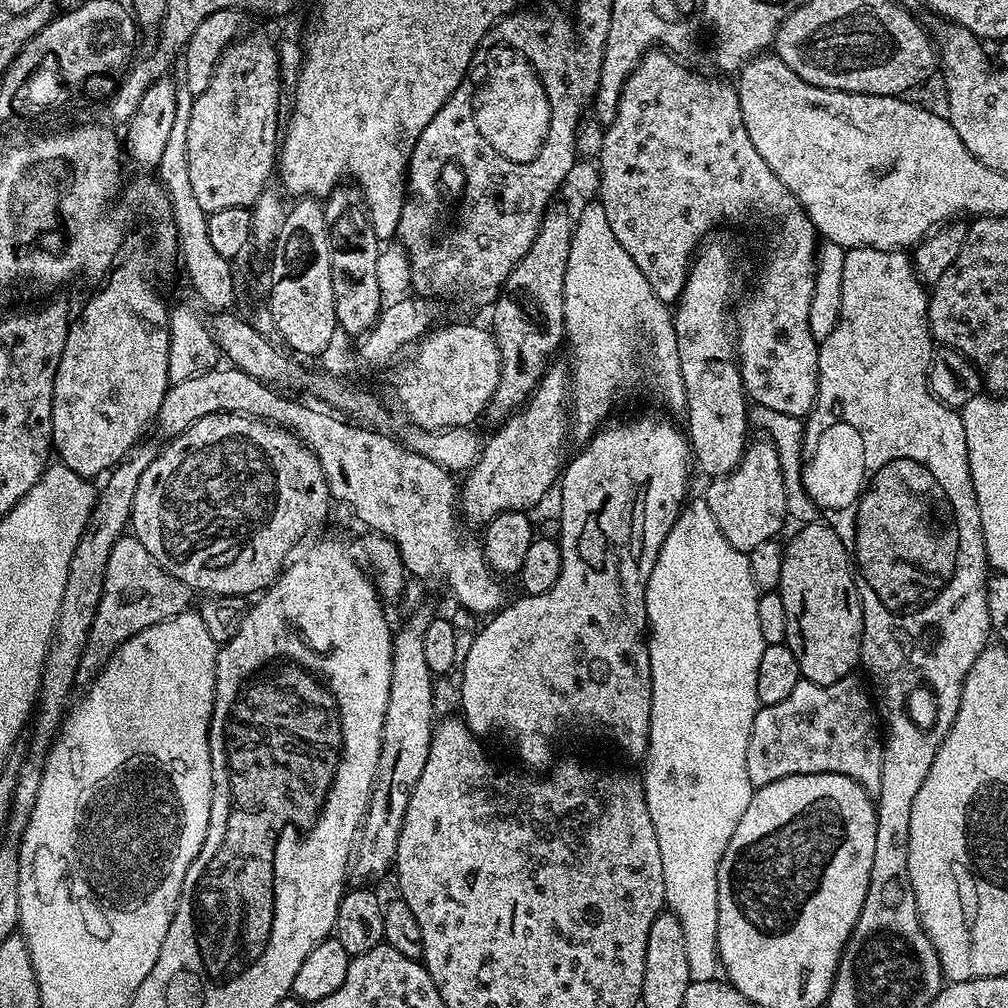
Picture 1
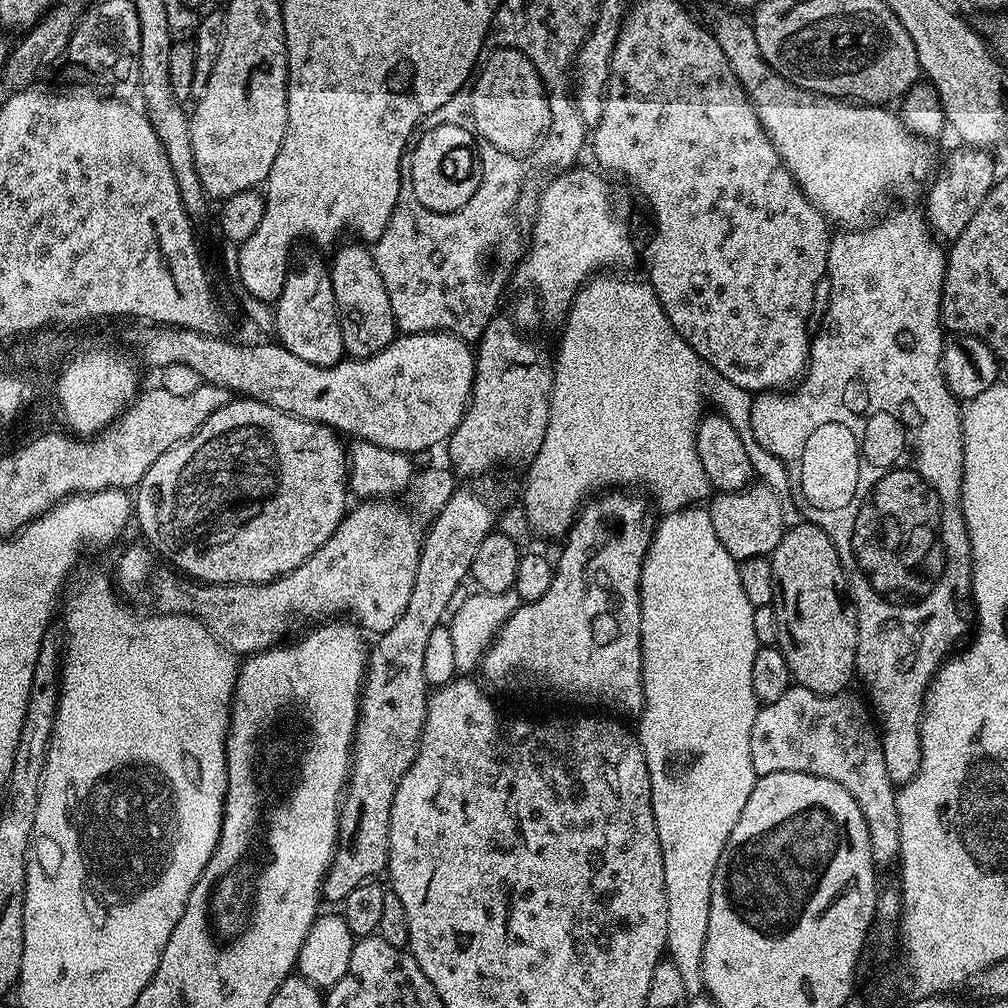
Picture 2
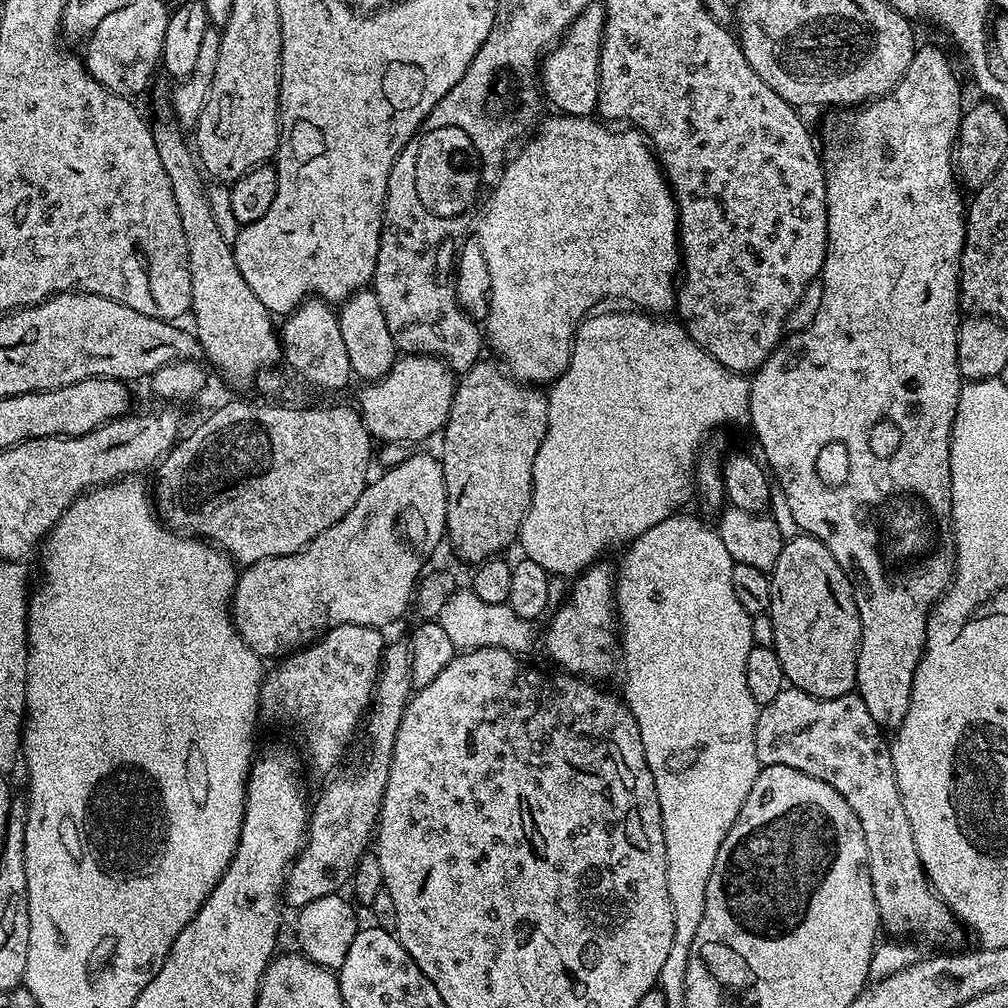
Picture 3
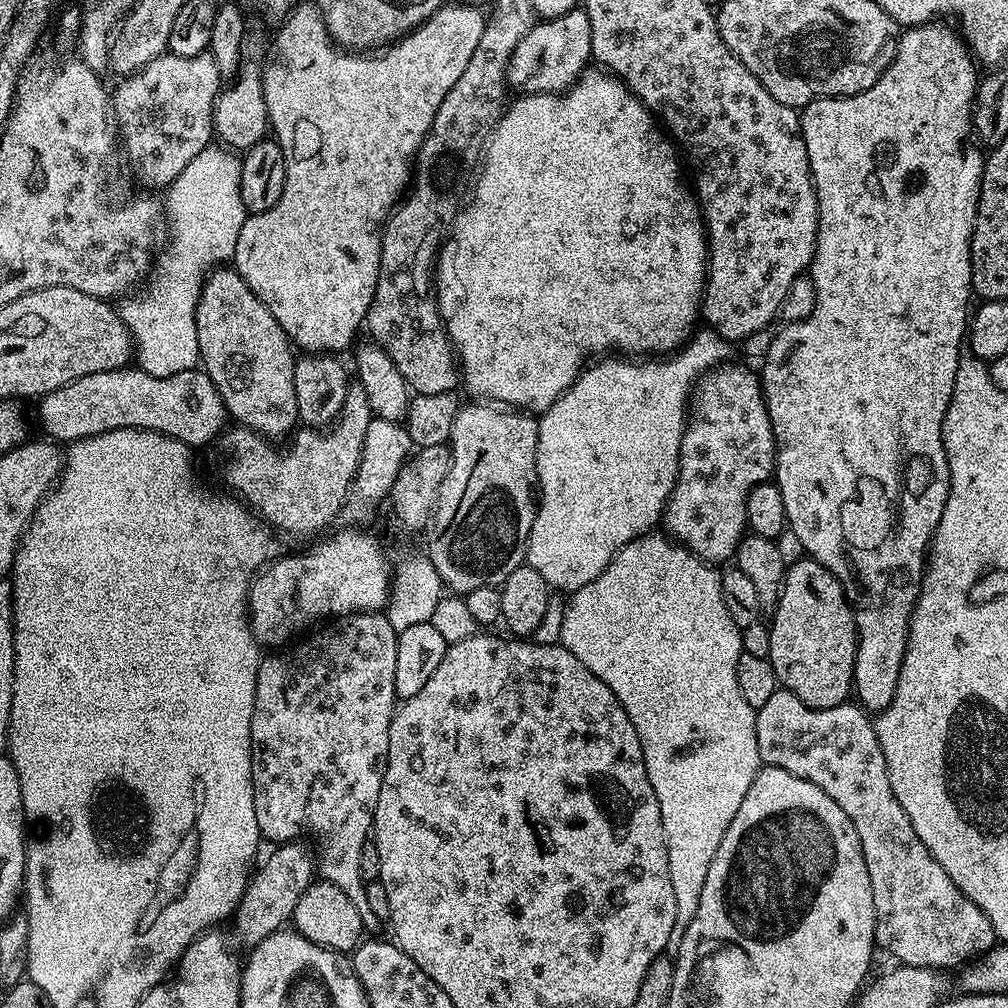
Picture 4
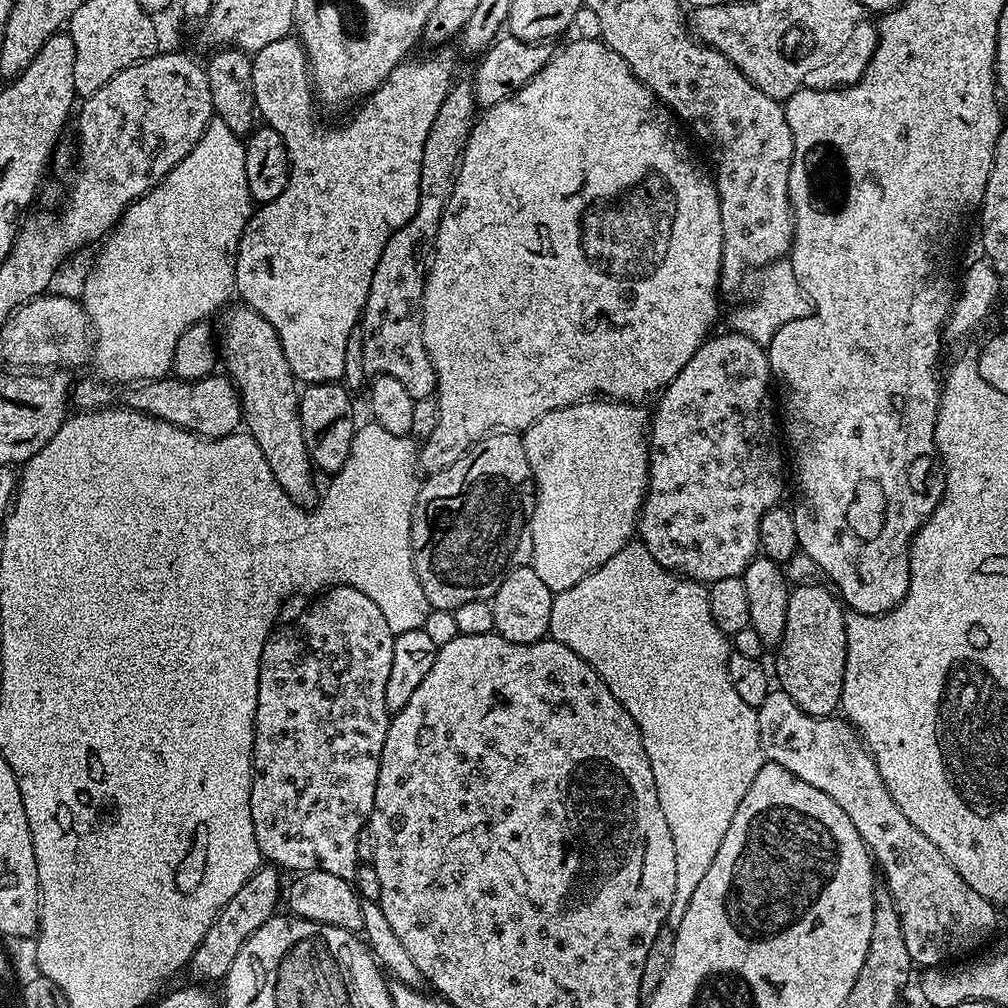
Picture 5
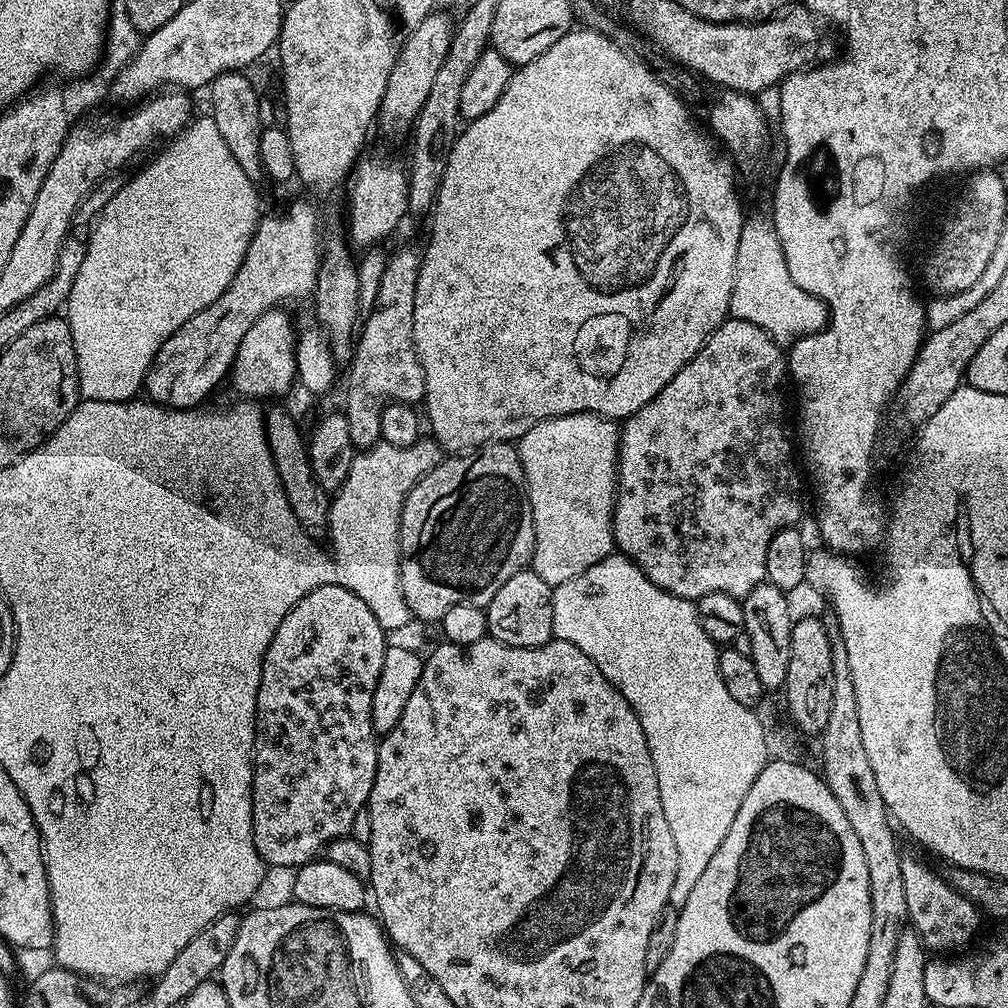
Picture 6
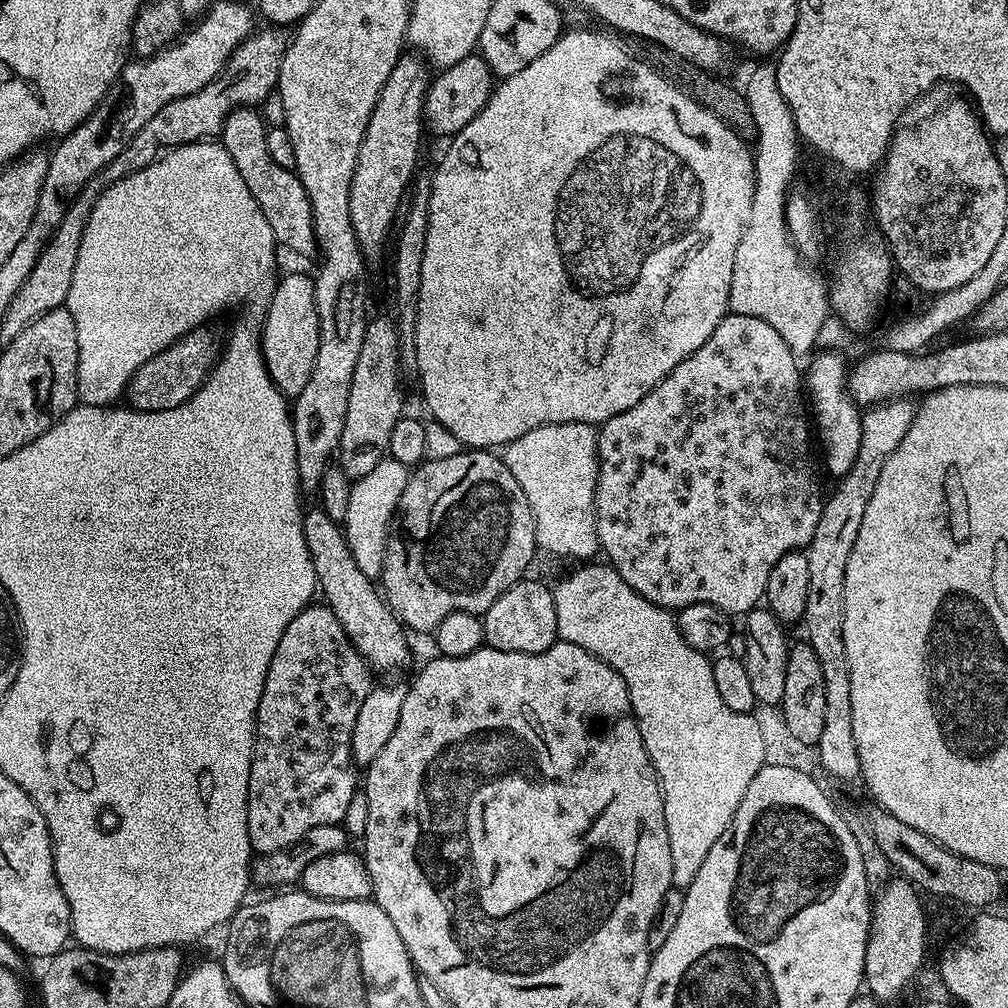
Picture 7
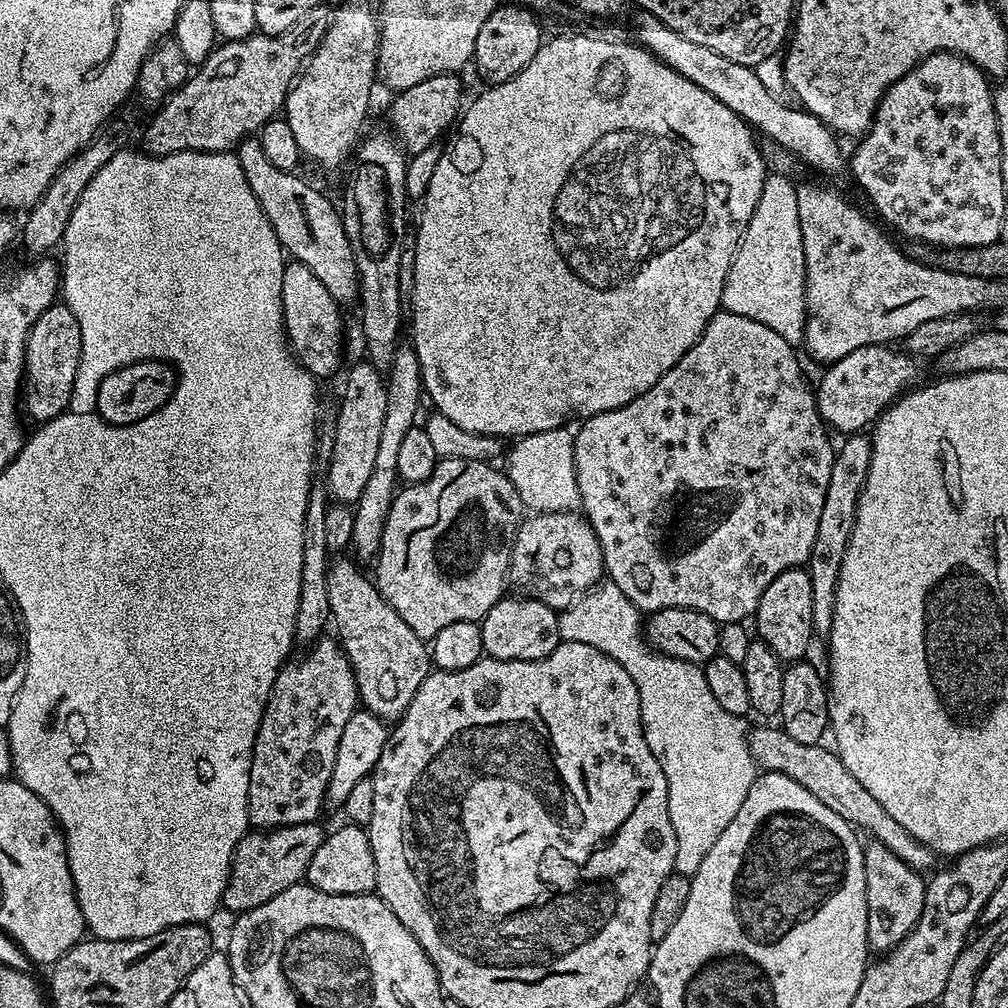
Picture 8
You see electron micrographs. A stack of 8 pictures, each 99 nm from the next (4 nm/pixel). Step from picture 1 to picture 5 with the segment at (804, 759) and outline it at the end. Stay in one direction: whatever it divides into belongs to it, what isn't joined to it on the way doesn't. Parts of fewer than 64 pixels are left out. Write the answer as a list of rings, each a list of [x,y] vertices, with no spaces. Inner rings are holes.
[[[769,690],[766,702],[756,709],[756,717],[765,761],[790,770],[802,782],[810,782],[814,790],[830,794],[854,822],[854,830],[858,830],[872,853],[879,875],[884,875],[882,884],[898,910],[913,965],[944,966],[975,953],[979,944],[987,945],[993,939],[997,905],[968,885],[958,870],[946,862],[942,850],[898,810],[898,802],[890,798],[890,790],[886,790],[886,782],[878,774],[876,760],[847,719],[806,714],[790,694],[779,690]]]

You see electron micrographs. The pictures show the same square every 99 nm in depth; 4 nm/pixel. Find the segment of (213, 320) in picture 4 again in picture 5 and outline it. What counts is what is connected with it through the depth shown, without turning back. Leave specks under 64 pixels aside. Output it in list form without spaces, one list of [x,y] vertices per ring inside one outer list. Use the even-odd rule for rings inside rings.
[[[237,306],[233,312],[225,311],[223,313],[224,321],[218,324],[218,356],[222,361],[223,371],[229,380],[236,385],[236,395],[240,397],[240,410],[242,413],[243,427],[258,442],[258,447],[262,449],[262,454],[266,462],[270,462],[270,470],[282,486],[282,490],[298,507],[305,510],[315,509],[316,499],[319,498],[320,492],[316,489],[317,477],[314,475],[312,460],[306,450],[306,438],[302,438],[302,422],[300,421],[300,392],[298,391],[298,381],[292,374],[292,367],[288,361],[288,356],[284,353],[282,342],[262,318],[252,308]]]

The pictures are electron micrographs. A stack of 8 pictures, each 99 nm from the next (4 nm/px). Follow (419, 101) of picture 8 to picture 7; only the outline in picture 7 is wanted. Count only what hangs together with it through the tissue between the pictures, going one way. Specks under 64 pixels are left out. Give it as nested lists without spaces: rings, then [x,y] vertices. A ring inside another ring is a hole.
[[[479,54],[462,58],[462,62],[437,71],[428,85],[428,93],[424,99],[423,123],[427,131],[429,128],[430,131],[444,136],[443,138],[455,136],[464,129],[466,122],[474,122],[476,115],[492,97],[493,87],[494,73],[484,61],[484,57]]]

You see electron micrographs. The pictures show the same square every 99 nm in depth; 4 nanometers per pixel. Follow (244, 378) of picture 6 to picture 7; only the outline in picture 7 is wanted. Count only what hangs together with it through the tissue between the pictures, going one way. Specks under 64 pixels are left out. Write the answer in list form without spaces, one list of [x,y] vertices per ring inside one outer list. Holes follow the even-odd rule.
[[[292,272],[289,276],[282,276],[268,297],[268,307],[260,329],[260,349],[268,377],[275,382],[279,392],[295,398],[302,394],[302,390],[306,390],[306,382],[310,382],[310,374],[314,370],[314,358],[318,358],[320,327],[316,309],[316,286],[311,275],[299,276]]]

